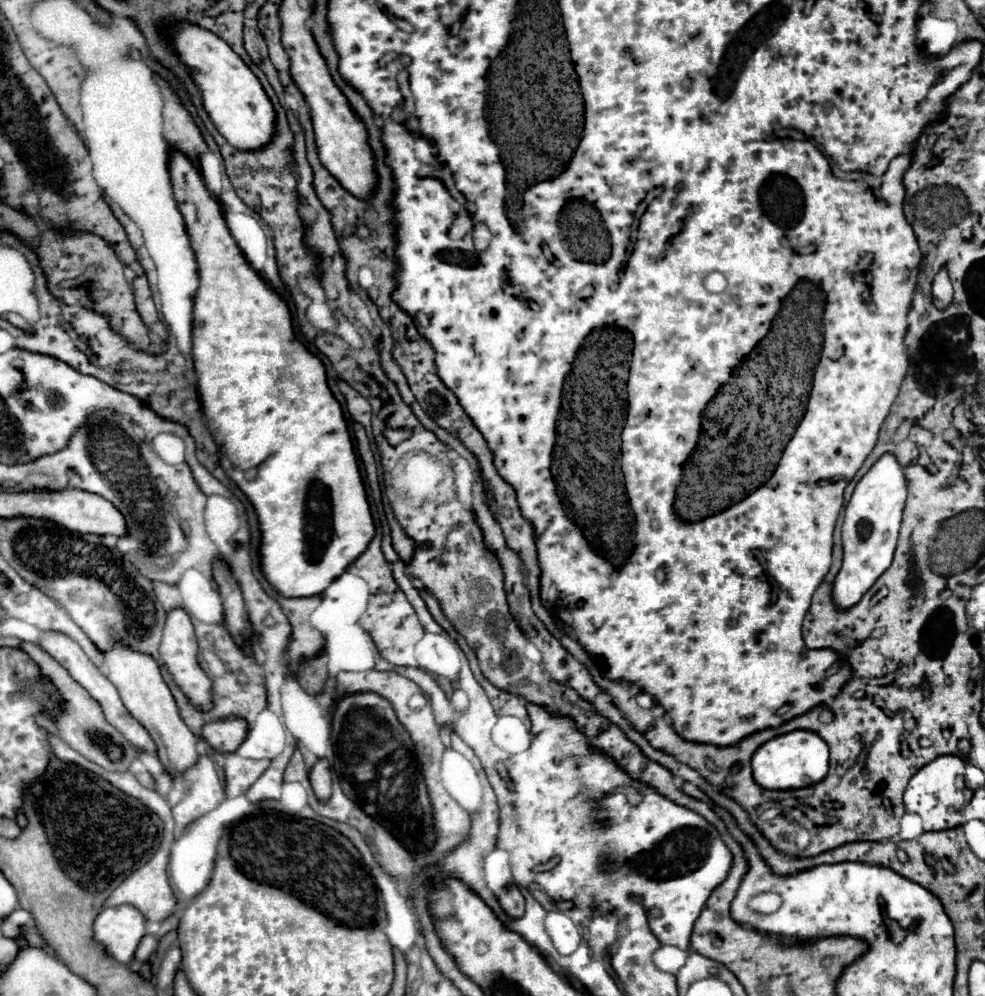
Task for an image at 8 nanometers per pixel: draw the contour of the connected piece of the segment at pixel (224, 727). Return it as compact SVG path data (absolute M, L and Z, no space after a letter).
M240 718L214 720L202 726L202 738L214 752L234 752L246 738L246 726L240 722Z

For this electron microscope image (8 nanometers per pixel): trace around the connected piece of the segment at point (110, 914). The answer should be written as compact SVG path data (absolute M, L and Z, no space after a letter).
M132 906L102 908L92 924L94 942L122 964L130 964L140 938L146 934L144 916Z

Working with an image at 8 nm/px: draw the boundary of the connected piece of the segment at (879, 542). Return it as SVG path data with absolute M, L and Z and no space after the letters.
M890 452L882 454L876 460L876 464L856 484L854 494L844 512L844 526L842 526L844 560L832 590L836 606L840 608L854 606L866 594L866 590L878 580L878 576L884 570L888 570L898 540L906 494L908 490L906 490L904 468L900 466L898 458Z

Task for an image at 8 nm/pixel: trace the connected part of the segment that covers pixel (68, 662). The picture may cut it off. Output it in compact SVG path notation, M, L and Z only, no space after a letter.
M50 630L50 632L44 632L44 636L40 638L38 646L40 646L44 652L48 652L56 662L60 662L60 664L68 670L68 674L70 674L80 686L84 686L84 688L88 690L88 694L100 704L100 708L102 708L102 712L104 712L104 718L106 718L134 748L146 750L146 752L154 752L154 750L156 750L156 746L154 746L152 738L148 738L144 726L140 726L140 724L128 714L126 706L124 706L122 700L120 700L120 694L118 694L116 688L114 688L114 684L108 682L108 680L100 674L100 670L88 660L88 656L82 652L82 648L80 648L74 640L70 640L66 634L62 634L62 632L58 632L58 630Z

